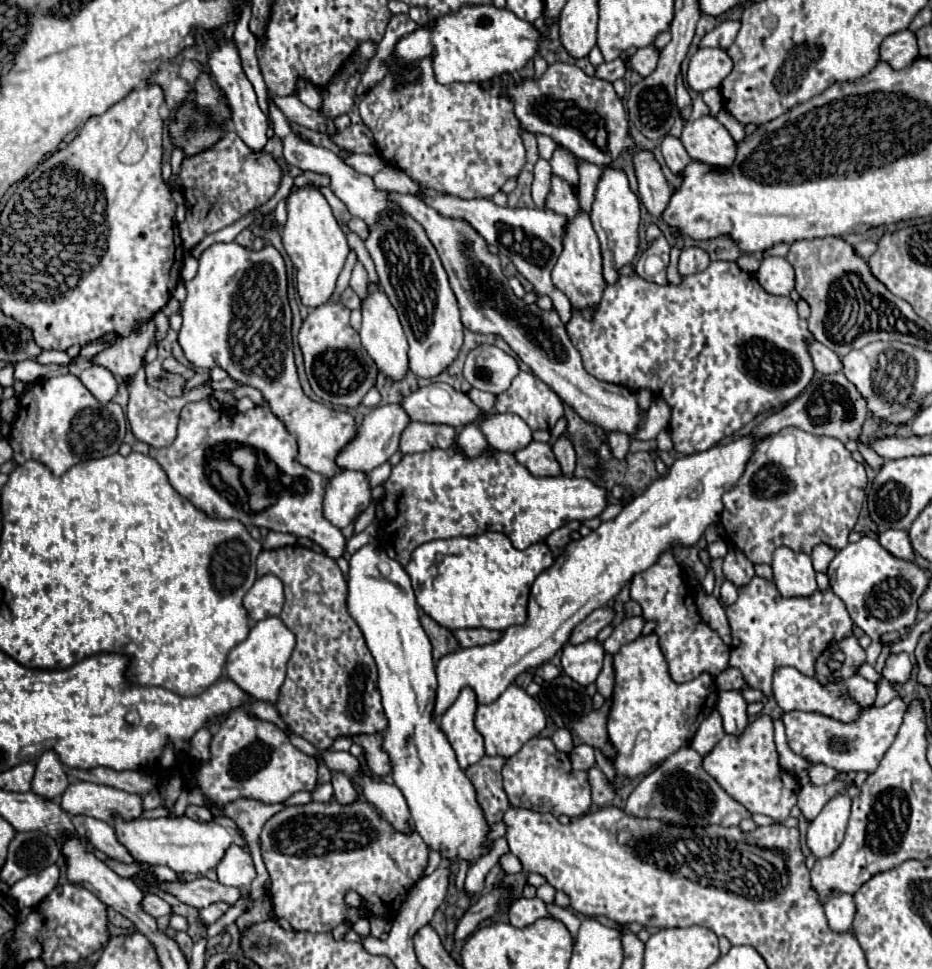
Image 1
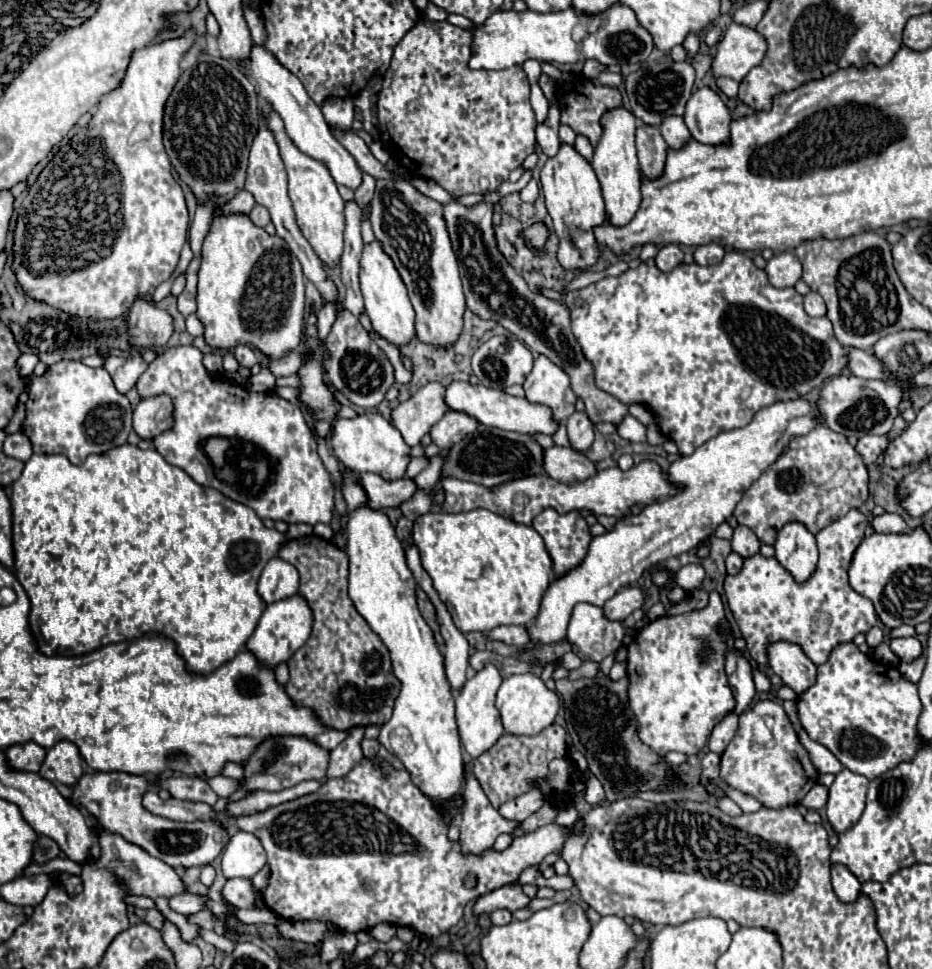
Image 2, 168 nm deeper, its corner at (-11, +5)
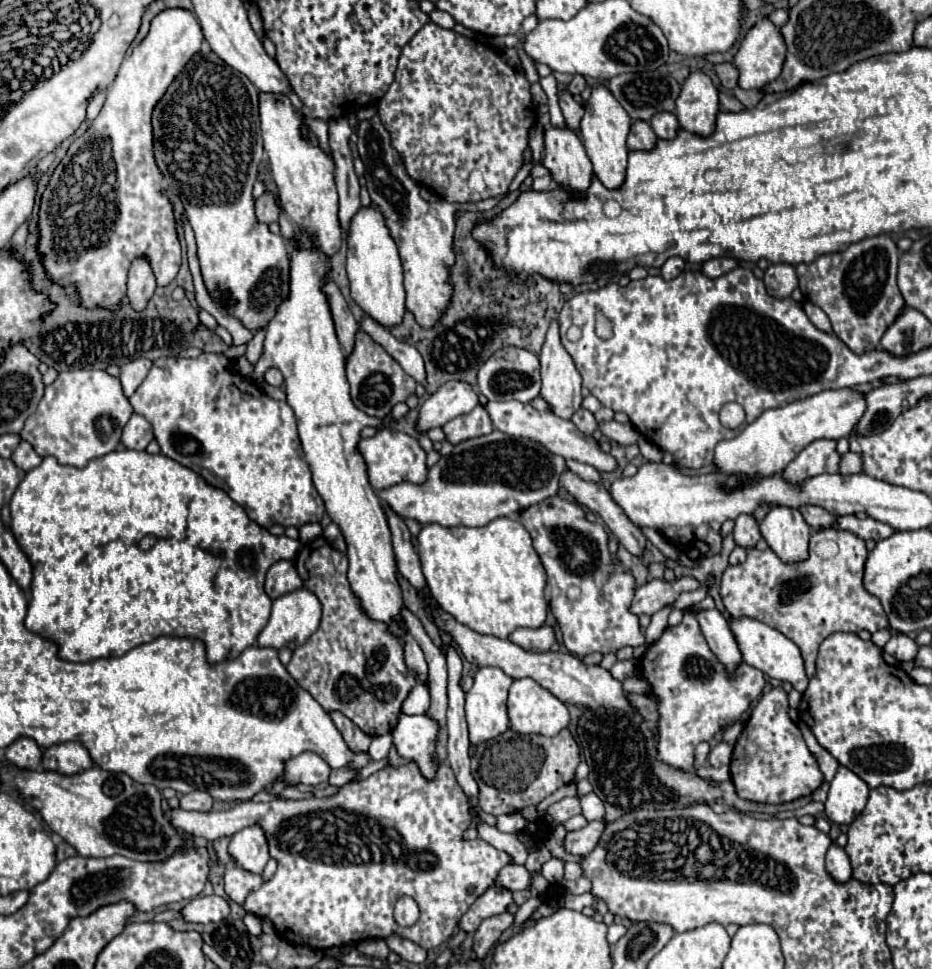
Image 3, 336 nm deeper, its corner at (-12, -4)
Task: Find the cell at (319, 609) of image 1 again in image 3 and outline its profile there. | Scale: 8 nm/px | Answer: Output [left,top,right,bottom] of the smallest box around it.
[287,539,417,735]

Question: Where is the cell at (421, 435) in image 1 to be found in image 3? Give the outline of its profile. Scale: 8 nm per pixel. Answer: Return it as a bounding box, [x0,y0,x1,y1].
[443,405,495,445]

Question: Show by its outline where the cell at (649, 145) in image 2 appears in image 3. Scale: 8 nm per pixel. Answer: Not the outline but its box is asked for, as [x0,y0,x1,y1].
[627,121,657,151]

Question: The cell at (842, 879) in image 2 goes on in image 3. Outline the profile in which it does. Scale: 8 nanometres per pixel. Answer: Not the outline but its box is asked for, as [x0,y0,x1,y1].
[825,843,851,883]

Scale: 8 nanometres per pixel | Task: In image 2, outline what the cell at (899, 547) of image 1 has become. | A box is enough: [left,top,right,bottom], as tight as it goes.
[872,514,908,534]

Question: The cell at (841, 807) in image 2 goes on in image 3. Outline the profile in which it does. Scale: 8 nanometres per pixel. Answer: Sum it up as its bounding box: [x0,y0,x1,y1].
[825,765,869,825]

